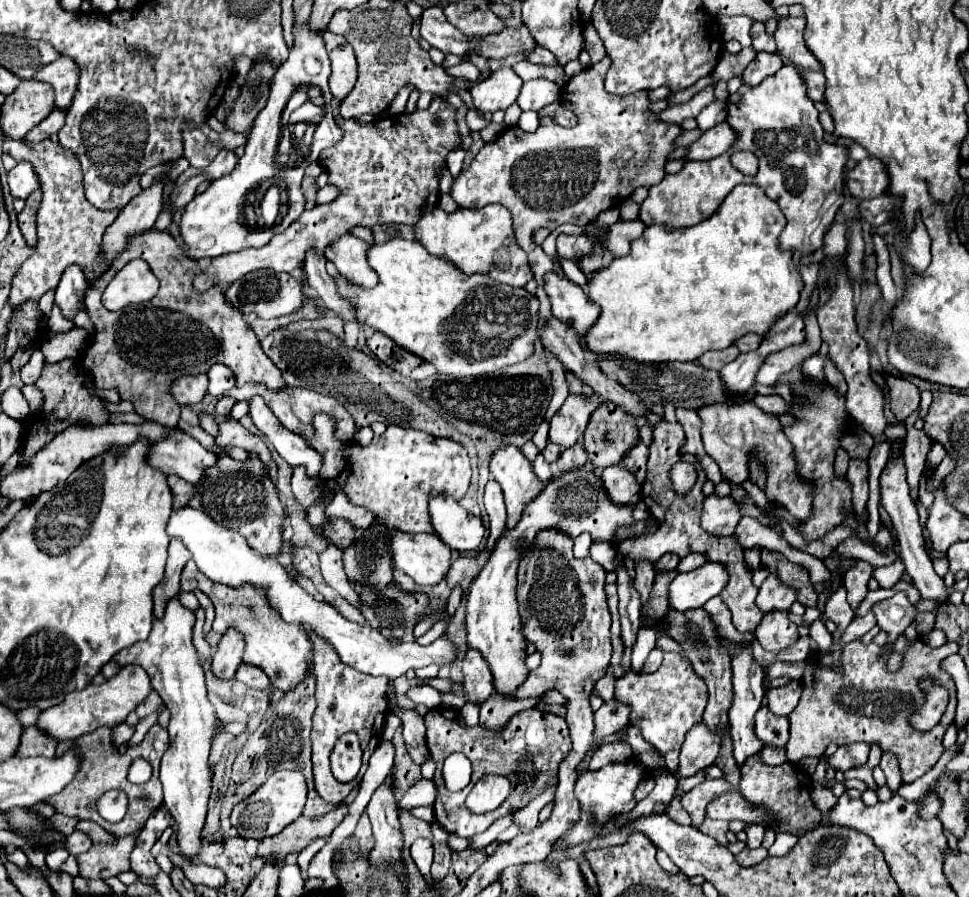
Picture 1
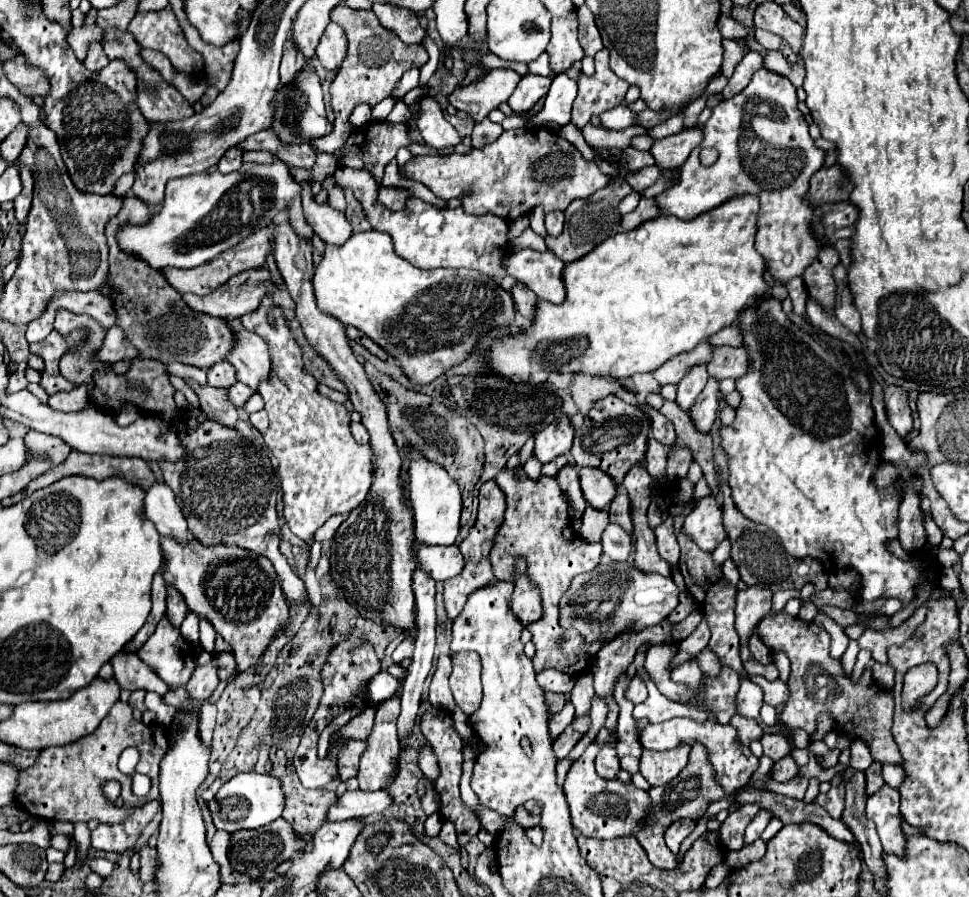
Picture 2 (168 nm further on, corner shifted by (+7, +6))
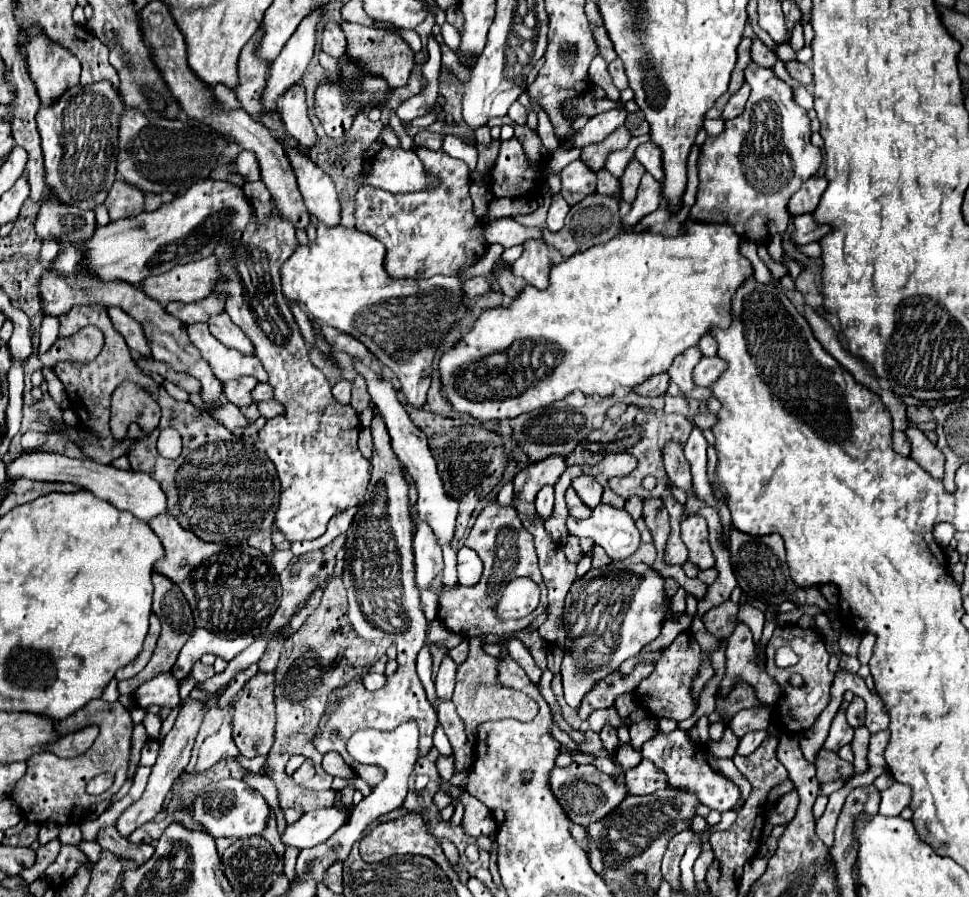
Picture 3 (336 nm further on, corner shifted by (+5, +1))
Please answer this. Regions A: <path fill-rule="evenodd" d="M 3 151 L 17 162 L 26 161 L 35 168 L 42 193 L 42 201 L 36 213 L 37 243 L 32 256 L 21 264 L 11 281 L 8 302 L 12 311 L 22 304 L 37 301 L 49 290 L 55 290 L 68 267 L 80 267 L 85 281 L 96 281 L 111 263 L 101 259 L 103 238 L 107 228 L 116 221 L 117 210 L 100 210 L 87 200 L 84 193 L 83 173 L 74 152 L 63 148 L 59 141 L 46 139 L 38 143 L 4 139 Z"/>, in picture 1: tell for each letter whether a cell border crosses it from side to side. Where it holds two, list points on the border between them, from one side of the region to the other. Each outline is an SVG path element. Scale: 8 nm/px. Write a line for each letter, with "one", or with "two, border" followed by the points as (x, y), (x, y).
A: one

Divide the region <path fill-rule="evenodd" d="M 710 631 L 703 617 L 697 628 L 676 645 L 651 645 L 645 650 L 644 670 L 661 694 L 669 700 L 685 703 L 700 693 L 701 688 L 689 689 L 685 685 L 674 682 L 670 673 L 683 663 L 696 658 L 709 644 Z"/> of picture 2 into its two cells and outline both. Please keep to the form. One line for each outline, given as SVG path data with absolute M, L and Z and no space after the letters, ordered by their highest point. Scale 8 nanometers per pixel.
M703 617L700 624L687 636L683 641L678 641L678 651L671 660L669 671L676 669L683 663L696 658L696 656L702 651L704 647L709 644L709 638L711 637L709 626L707 626L707 621Z
M651 645L645 650L644 670L647 671L651 681L658 690L669 700L675 703L691 701L701 688L689 689L685 685L674 682L668 670L671 660L678 651L678 645Z

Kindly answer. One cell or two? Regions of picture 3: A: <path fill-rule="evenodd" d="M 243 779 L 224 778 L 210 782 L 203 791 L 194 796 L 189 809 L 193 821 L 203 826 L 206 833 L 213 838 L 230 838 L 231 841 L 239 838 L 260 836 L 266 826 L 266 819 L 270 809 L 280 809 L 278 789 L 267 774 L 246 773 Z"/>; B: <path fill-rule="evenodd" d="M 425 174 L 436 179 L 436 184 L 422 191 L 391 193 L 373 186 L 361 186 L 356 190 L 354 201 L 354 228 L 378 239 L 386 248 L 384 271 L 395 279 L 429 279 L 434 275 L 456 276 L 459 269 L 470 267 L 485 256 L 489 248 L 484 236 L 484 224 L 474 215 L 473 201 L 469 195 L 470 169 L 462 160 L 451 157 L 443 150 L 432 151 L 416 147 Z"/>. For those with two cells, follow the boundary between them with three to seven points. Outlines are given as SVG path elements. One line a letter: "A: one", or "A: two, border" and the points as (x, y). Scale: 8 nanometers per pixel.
A: two, border (241, 780), (254, 788), (270, 808)
B: one

